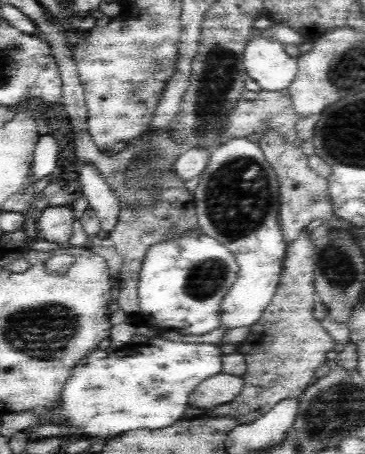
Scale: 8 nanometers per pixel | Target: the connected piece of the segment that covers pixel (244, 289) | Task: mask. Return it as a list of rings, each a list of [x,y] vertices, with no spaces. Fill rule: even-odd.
[[[233,139],[219,149],[211,149],[207,171],[201,175],[201,185],[195,191],[195,207],[199,225],[205,235],[223,243],[239,263],[239,277],[221,301],[219,329],[231,331],[241,327],[253,327],[277,293],[277,283],[281,279],[281,267],[287,251],[287,243],[283,243],[281,239],[279,225],[279,177],[267,163],[263,151],[259,149],[259,143],[251,143],[247,139]]]

